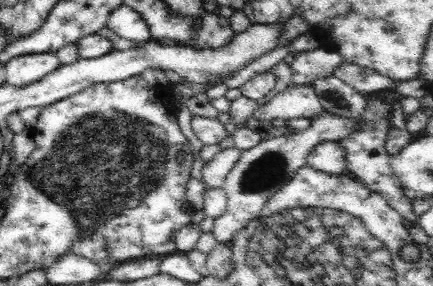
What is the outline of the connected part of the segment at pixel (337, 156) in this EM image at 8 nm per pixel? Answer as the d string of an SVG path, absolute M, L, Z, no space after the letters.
M325 142L311 151L307 167L320 173L342 176L346 171L346 154L335 142Z

